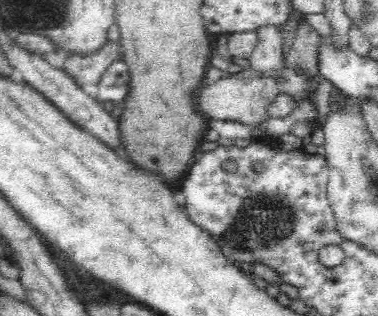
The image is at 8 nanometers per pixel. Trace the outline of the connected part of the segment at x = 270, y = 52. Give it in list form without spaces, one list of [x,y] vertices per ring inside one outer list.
[[[261,27],[257,33],[259,42],[251,56],[246,58],[245,68],[279,85],[288,70],[282,35],[273,27]]]

